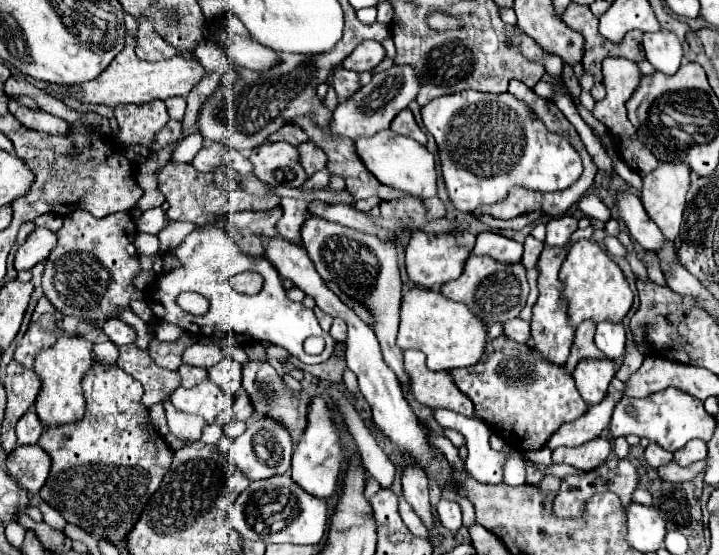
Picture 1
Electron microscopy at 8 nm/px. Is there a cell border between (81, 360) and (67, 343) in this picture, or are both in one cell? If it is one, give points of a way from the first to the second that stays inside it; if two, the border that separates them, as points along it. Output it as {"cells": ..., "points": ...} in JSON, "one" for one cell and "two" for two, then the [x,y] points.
{"cells":"one","points":[[76,351]]}

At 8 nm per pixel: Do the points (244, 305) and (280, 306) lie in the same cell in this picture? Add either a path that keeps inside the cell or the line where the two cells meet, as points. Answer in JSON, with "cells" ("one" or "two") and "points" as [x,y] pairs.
{"cells":"one","points":[[262,305]]}

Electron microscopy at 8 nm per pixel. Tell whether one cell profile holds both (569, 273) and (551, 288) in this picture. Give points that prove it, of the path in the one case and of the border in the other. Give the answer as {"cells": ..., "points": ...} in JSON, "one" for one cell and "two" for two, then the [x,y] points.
{"cells":"two","points":[[567,251],[566,259],[559,271],[559,279],[563,286],[561,295],[567,304],[569,323],[575,329]]}

